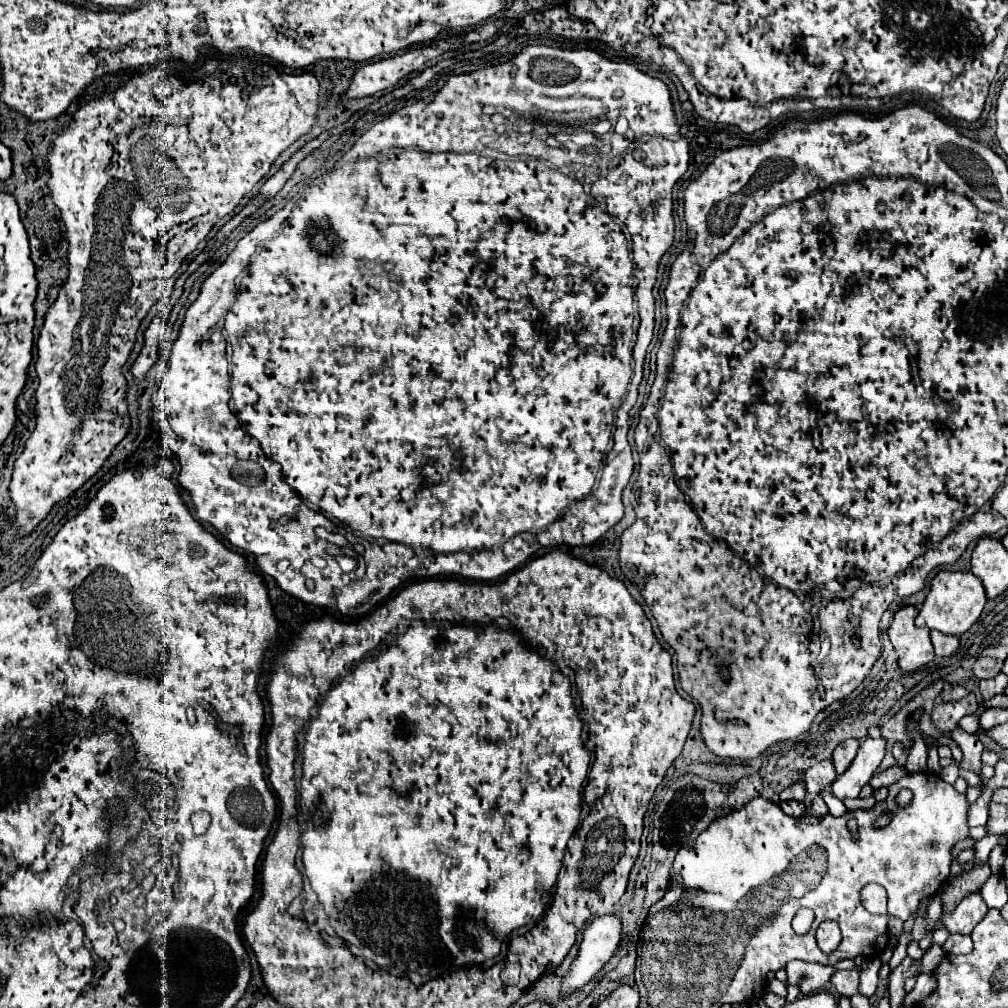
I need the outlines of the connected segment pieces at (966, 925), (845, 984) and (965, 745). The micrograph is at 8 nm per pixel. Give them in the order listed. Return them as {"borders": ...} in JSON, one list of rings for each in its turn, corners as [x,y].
{"borders":[[[[970,893],[962,903],[951,913],[941,914],[938,921],[942,921],[950,933],[970,935],[976,923],[980,923],[986,915],[988,907],[980,893]]],[[[858,969],[850,971],[836,971],[830,977],[830,983],[836,987],[836,991],[844,997],[852,997],[858,993]]],[[[956,727],[956,729],[952,731],[952,739],[954,739],[954,741],[960,745],[960,749],[962,749],[960,767],[982,777],[982,771],[980,771],[980,767],[982,767],[980,755],[982,755],[984,747],[982,747],[982,743],[978,741],[978,737],[974,737],[974,735],[962,731],[960,727]]]]}

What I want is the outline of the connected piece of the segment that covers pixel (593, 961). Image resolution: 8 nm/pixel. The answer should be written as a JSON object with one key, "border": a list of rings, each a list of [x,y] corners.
{"border":[[[604,915],[596,917],[584,931],[584,939],[578,949],[578,957],[572,961],[568,973],[562,977],[560,997],[568,997],[580,991],[614,955],[620,943],[620,917]]]}

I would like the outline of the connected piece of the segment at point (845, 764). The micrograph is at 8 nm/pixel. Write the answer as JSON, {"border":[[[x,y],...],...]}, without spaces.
{"border":[[[846,739],[834,749],[832,761],[834,761],[834,767],[836,767],[838,775],[842,775],[850,767],[852,759],[856,757],[856,751],[858,751],[858,741],[856,739]]]}

